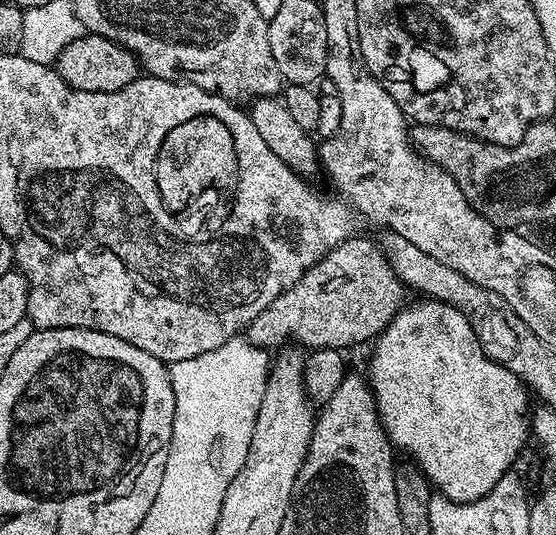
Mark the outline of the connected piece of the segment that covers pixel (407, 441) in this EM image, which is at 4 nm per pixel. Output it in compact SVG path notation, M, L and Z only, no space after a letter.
M421 298L419 300L421 301L418 304L406 303L396 318L390 321L384 332L376 337L375 343L372 345L372 347L374 346L373 357L369 360L367 383L373 390L373 397L377 403L377 416L381 419L381 425L384 426L385 432L389 436L389 443L393 445L394 449L401 451L402 448L403 451L413 455L410 456L412 463L421 467L423 475L428 478L430 485L440 495L457 504L466 504L483 498L495 487L499 478L503 478L505 471L501 468L501 460L505 460L505 456L509 456L509 452L501 452L501 448L513 448L513 440L524 440L521 436L521 408L513 408L513 400L517 400L517 384L521 379L490 358L488 351L477 341L477 332L471 326L468 317L460 309L436 299Z

